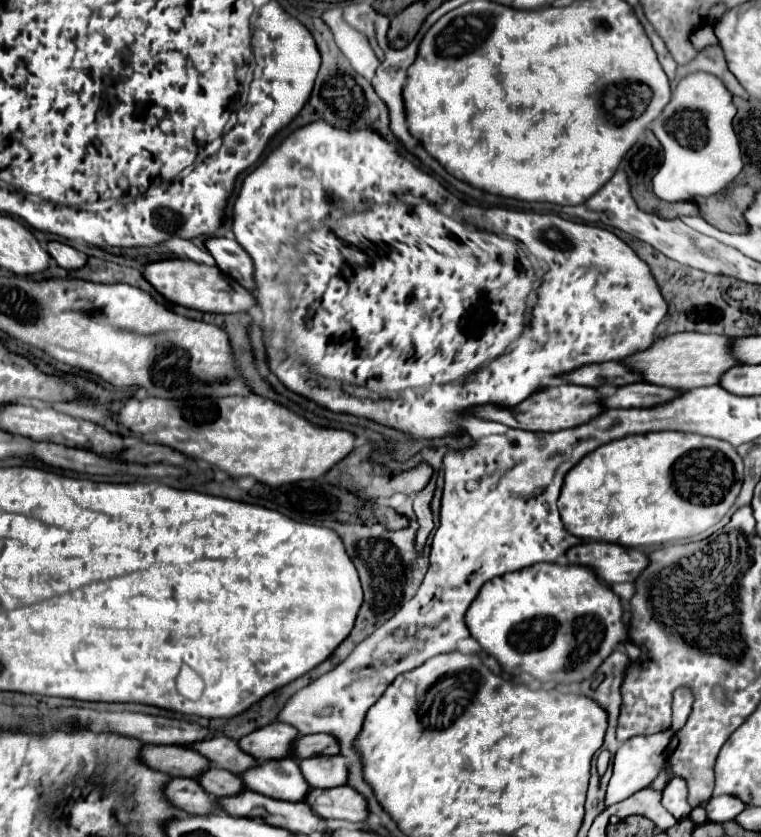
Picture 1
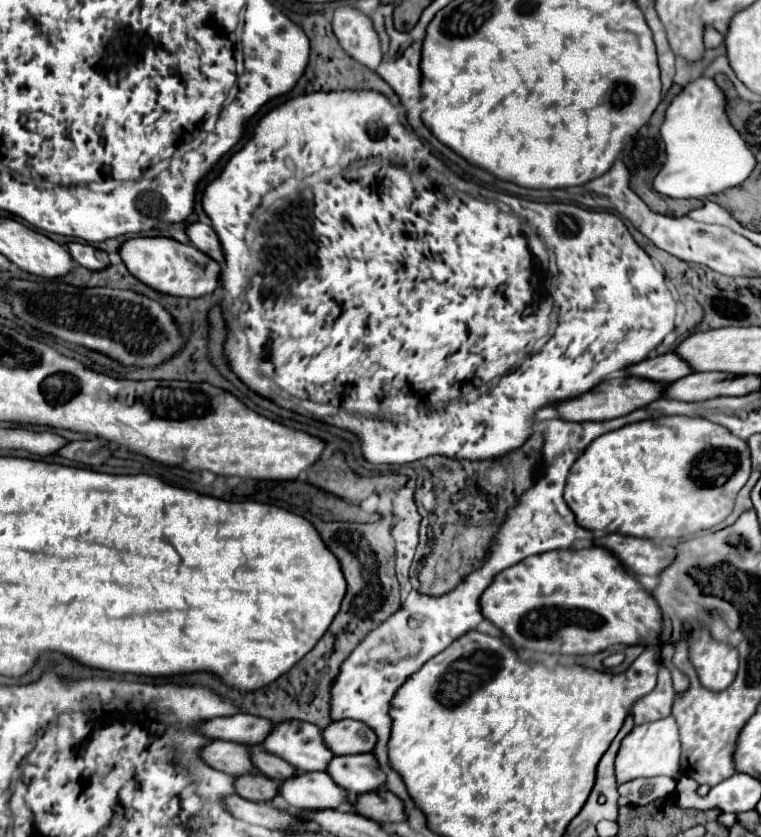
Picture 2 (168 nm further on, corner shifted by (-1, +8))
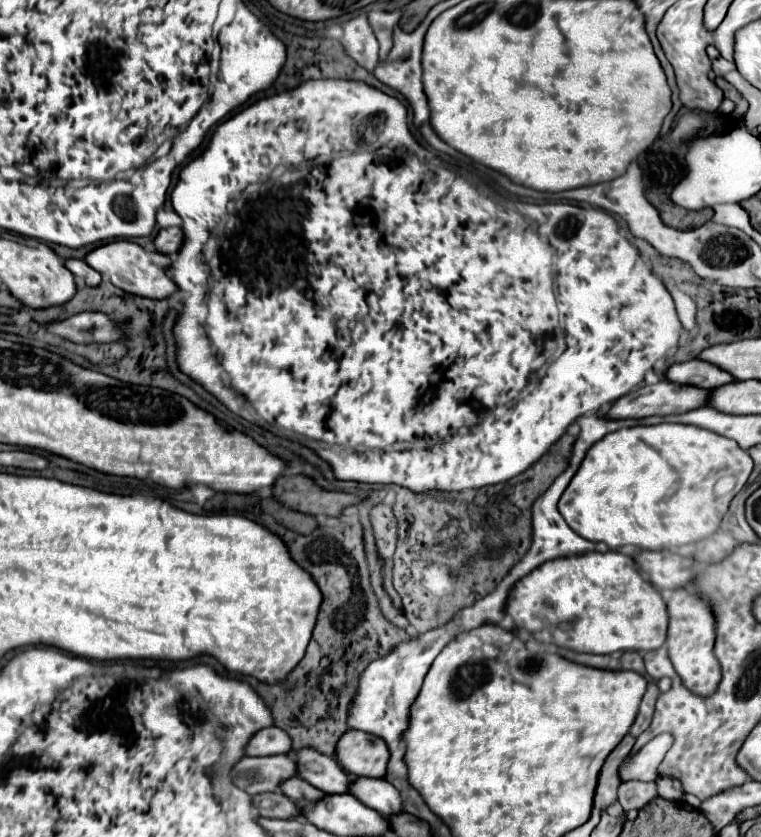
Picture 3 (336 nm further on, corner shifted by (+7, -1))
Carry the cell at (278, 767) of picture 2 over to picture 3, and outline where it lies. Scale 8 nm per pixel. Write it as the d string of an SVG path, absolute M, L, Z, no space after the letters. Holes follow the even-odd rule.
M292 776L288 780L284 780L278 790L282 794L286 794L290 800L294 802L314 802L314 800L320 800L324 794L322 790L310 786L306 780L302 780L300 776Z

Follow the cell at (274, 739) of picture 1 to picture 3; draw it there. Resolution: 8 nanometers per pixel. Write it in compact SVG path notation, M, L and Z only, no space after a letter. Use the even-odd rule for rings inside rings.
M290 750L294 756L298 776L310 782L314 788L320 788L324 794L344 794L352 780L350 774L338 766L334 756L320 754L318 750Z

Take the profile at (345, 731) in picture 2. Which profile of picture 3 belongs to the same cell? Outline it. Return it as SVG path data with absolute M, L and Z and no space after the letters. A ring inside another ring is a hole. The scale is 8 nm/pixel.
M348 730L336 744L336 760L352 776L384 778L388 748L382 738L360 730Z

